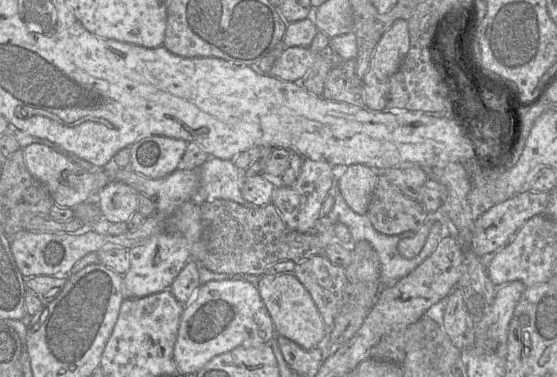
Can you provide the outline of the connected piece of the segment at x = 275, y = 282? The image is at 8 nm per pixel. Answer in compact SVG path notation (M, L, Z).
M293 273L262 275L257 289L278 336L283 336L306 350L322 346L328 333L326 326L309 292Z

